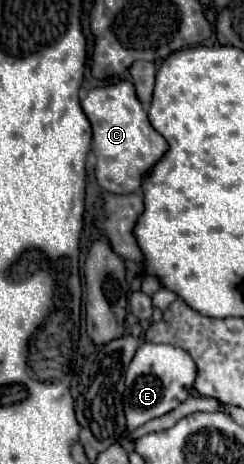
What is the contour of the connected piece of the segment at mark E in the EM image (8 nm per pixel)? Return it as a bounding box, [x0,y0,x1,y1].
[123,342,197,432]

